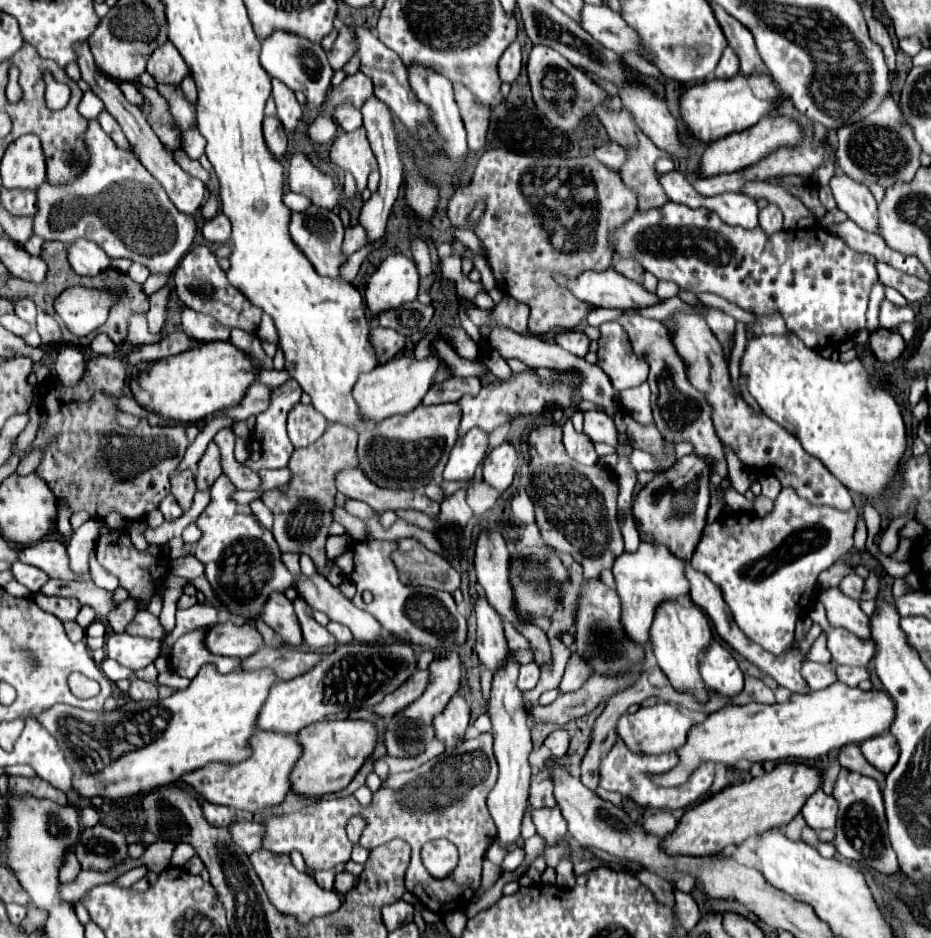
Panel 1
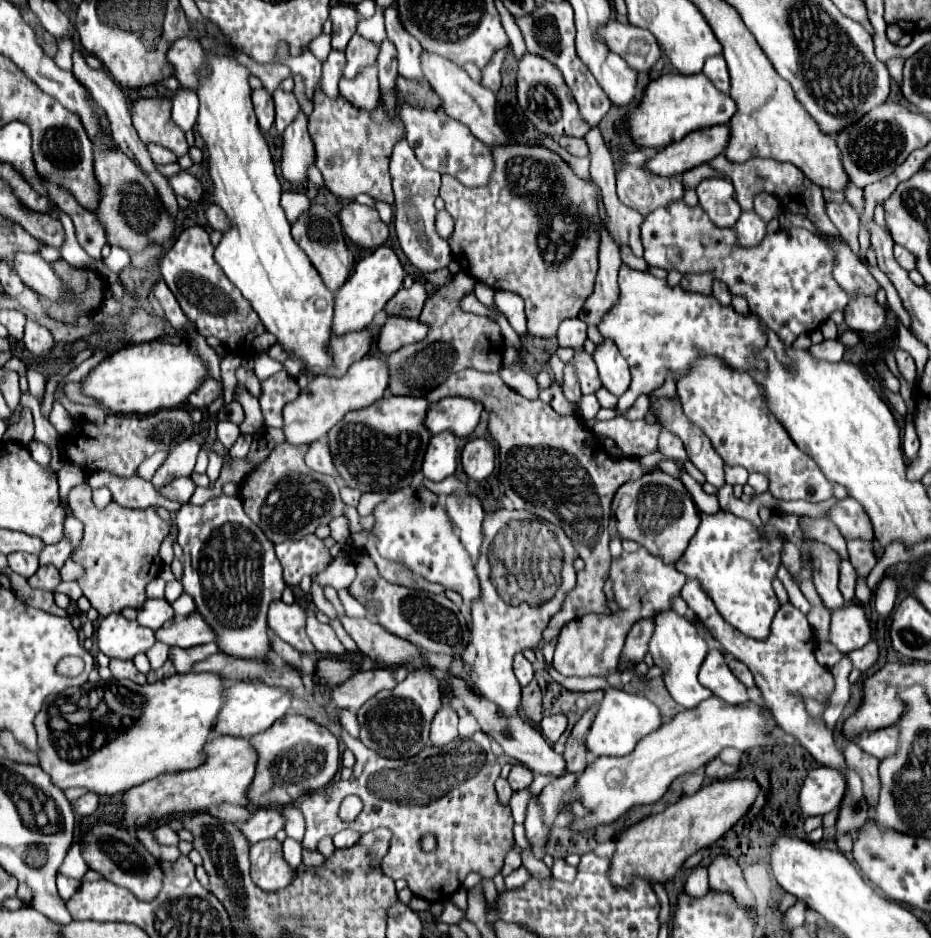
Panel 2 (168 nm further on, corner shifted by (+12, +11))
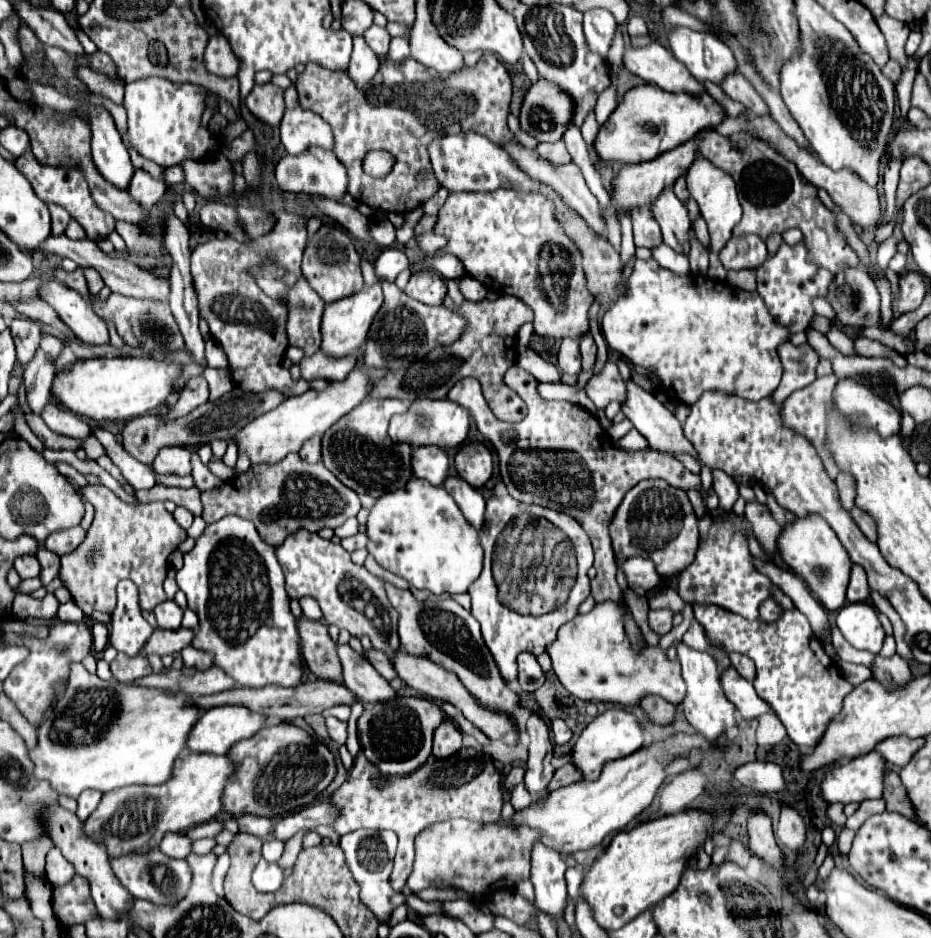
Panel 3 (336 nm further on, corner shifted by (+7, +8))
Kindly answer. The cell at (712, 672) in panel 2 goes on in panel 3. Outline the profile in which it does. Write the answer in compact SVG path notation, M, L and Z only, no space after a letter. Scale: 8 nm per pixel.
M729 668L727 672L723 672L721 686L725 690L725 696L737 706L741 718L755 720L763 714L773 712L773 708L769 708L769 704L765 704L765 700L761 700L757 696L753 684L747 682L745 678L741 678L735 668Z

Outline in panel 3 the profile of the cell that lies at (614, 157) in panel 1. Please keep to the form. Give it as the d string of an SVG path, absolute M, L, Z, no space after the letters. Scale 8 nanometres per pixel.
M563 140L553 142L553 144L547 144L547 142L537 144L533 150L535 150L543 160L547 160L547 162L551 162L551 164L567 164L567 162L571 162L571 156L569 156L569 152L567 152Z

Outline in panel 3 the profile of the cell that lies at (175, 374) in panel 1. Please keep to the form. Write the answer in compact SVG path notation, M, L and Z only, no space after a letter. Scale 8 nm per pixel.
M91 358L75 360L67 372L57 372L51 394L73 414L91 420L131 420L165 404L181 368L153 358Z

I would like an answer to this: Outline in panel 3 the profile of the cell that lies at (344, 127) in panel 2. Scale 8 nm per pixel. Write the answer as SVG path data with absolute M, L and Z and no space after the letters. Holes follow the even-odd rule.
M483 54L473 68L463 66L449 74L431 70L413 58L389 62L387 56L379 56L379 62L377 74L363 88L357 88L345 70L329 70L317 62L307 64L295 82L301 108L319 114L331 124L337 144L335 154L347 168L349 194L357 202L397 214L407 214L423 206L439 190L427 146L445 134L471 130L499 146L517 140L507 126L511 78L493 54ZM397 100L419 100L421 120L409 108L399 106ZM369 150L387 150L397 158L387 178L373 180L363 172L361 160ZM419 172L427 176L419 178Z

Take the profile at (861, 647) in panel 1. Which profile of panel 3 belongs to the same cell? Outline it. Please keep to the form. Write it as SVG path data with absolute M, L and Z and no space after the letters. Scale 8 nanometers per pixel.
M867 602L845 604L837 614L837 628L845 640L869 652L879 652L885 640L885 630L877 618L877 610Z

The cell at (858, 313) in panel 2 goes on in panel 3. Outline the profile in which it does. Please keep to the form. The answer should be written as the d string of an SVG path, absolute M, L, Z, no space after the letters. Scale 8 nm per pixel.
M841 266L829 284L827 302L833 306L837 320L849 328L877 324L879 292L871 276L861 268Z

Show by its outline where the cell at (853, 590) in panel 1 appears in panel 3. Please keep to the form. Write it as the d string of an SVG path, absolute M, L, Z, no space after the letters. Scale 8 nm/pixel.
M853 566L849 588L847 588L847 600L849 602L863 602L869 598L869 592L871 592L871 588L867 584L865 570L861 566Z

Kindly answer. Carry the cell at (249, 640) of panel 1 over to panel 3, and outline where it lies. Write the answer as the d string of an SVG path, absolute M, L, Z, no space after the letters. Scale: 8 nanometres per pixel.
M155 628L149 636L149 644L145 644L145 654L177 654L193 640L193 630L177 628L177 630L161 630Z

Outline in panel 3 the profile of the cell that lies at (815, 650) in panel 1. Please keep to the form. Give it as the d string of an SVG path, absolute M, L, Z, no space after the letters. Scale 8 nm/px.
M809 514L805 518L795 518L777 536L777 548L779 548L781 560L789 566L789 570L807 584L809 592L827 610L835 612L847 602L845 590L849 584L849 572L853 564L849 556L845 556L845 548L841 548L841 542L837 540L837 536L833 536L831 526L821 516Z

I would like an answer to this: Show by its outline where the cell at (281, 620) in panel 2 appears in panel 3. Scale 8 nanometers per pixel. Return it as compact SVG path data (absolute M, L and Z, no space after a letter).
M307 618L297 620L297 624L301 636L301 654L307 668L321 680L343 684L337 644L331 640L327 626Z

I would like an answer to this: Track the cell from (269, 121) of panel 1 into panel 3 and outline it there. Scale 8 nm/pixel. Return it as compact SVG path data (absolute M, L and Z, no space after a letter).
M255 84L249 96L245 98L247 108L269 126L279 126L283 114L285 114L285 100L283 100L283 88L275 84Z

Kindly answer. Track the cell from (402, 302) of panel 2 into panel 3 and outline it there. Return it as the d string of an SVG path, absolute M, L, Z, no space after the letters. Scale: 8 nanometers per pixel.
M423 270L423 272L415 272L409 278L409 284L405 286L405 292L415 298L421 300L423 304L431 304L431 306L439 306L445 300L447 294L447 284L443 280L443 276L439 276L433 270Z

